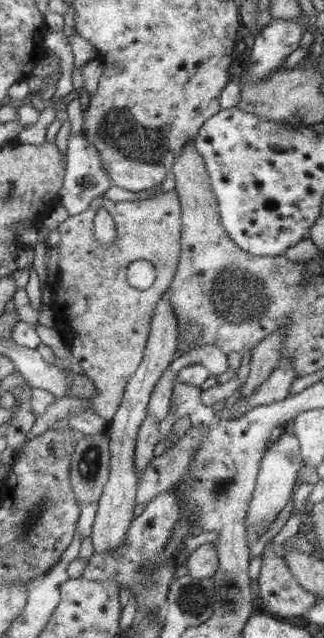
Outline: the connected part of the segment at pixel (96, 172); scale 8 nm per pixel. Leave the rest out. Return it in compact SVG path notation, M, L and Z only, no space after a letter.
M77 98L68 99L67 116L69 127L71 128L69 138L67 139L67 150L64 161L64 177L62 187L58 192L56 203L61 204L66 211L66 215L77 215L87 209L95 197L100 197L112 186L111 179L107 178L106 172L100 165L98 154L82 135L81 127L83 124L83 114L81 114L81 103Z

